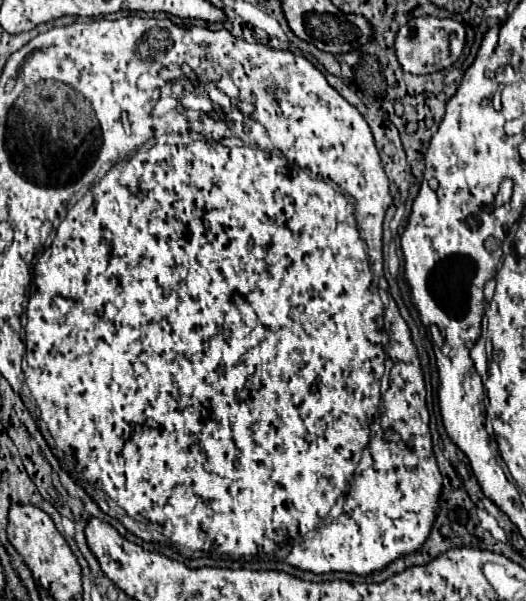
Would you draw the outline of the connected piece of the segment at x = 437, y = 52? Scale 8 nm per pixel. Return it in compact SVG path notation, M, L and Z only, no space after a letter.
M413 18L407 26L399 28L395 36L395 56L405 72L411 74L433 74L451 66L463 52L465 28L452 18Z

